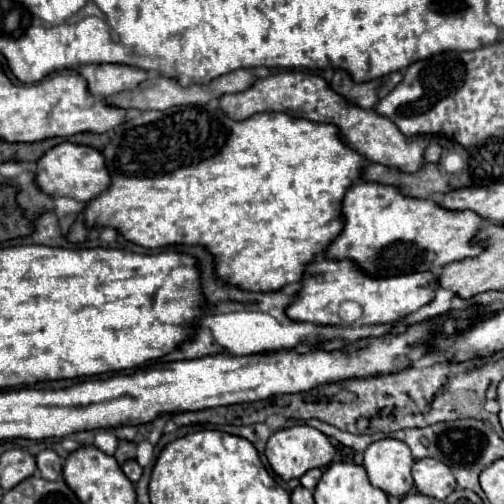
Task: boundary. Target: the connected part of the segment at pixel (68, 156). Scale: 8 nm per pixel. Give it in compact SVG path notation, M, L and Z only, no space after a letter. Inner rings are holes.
M62 142L40 156L40 160L36 162L34 182L48 196L68 196L78 202L90 202L110 186L110 176L104 164L104 156L98 150Z

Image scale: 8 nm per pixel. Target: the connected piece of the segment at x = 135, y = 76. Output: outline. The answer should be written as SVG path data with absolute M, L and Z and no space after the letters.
M90 64L90 66L82 66L78 74L86 78L88 92L92 96L100 94L100 98L124 92L124 90L132 90L148 76L144 70L122 66L122 64Z

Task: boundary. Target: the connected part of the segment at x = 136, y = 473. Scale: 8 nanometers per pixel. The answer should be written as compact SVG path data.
M136 460L124 462L124 464L122 464L122 470L124 470L124 474L126 474L132 482L138 482L140 476L142 476L142 466L140 466Z

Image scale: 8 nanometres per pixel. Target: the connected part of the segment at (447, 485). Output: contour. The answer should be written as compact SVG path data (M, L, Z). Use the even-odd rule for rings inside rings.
M436 458L416 460L412 466L412 476L420 494L430 498L446 498L456 490L456 478L452 470Z

